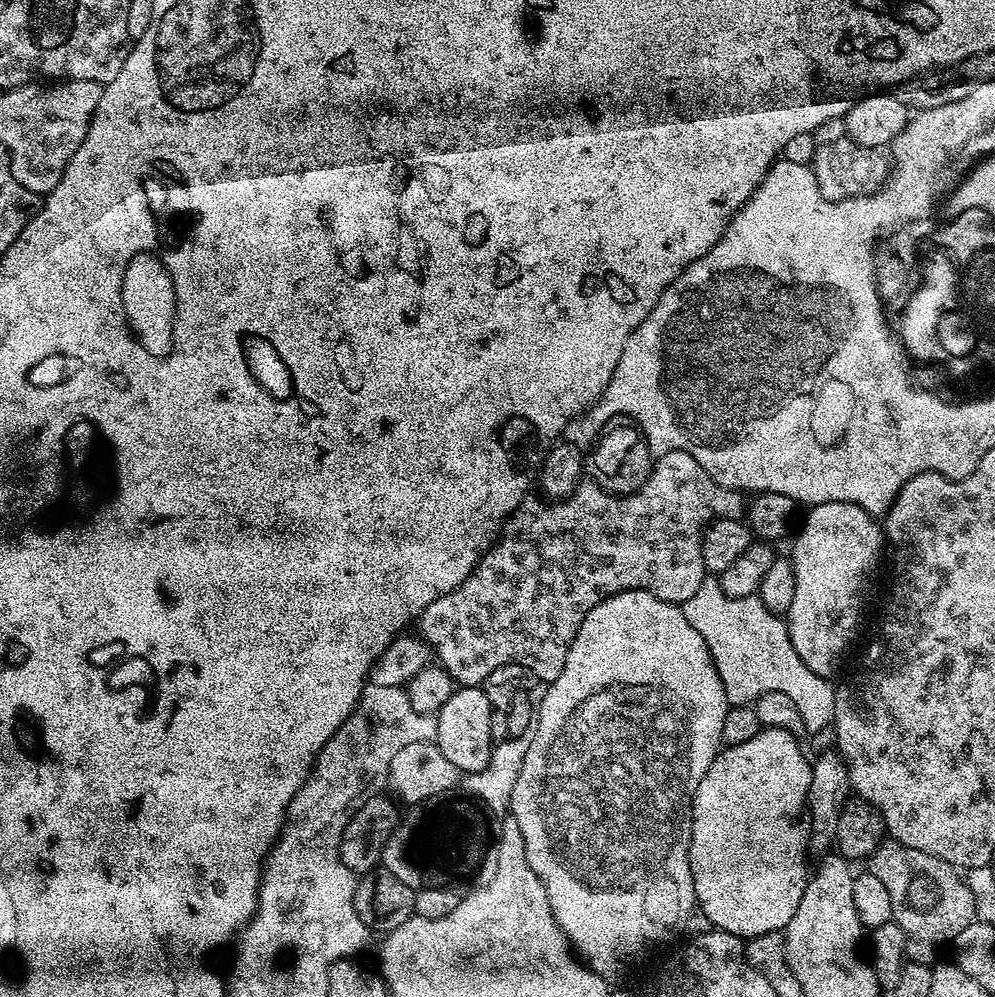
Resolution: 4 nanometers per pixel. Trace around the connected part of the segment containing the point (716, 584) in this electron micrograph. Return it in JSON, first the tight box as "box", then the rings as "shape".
{"box":[682,578,836,734],"shape":[[[706,578],[702,586],[698,586],[694,598],[686,601],[682,607],[686,614],[686,622],[690,622],[690,626],[694,626],[698,634],[702,634],[710,650],[714,666],[722,678],[722,686],[726,690],[729,705],[748,706],[767,692],[781,691],[788,694],[798,706],[798,711],[802,714],[805,733],[815,734],[827,729],[833,723],[834,698],[836,697],[833,681],[827,676],[814,674],[814,670],[810,670],[806,662],[798,658],[798,650],[794,650],[790,642],[787,623],[770,610],[766,610],[759,595],[750,598],[730,598],[722,590],[719,579]]]}

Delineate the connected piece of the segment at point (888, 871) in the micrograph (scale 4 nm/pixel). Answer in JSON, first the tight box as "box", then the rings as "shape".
{"box":[866,838,977,965],"shape":[[[891,838],[885,839],[878,846],[873,856],[866,861],[867,871],[874,874],[886,886],[890,894],[890,906],[892,907],[892,919],[901,928],[904,935],[904,954],[911,963],[935,965],[941,959],[940,951],[951,945],[977,919],[976,896],[968,889],[968,884],[963,880],[961,873],[947,864],[942,858],[934,854],[922,854],[922,850],[914,850],[910,846],[900,844]]]}

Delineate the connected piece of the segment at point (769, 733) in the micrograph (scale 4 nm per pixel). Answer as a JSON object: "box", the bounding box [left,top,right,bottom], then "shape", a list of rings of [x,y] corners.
{"box":[690,727,812,938],"shape":[[[761,727],[750,742],[742,742],[733,748],[725,747],[714,758],[710,770],[702,774],[702,782],[698,782],[698,790],[692,799],[692,841],[690,842],[690,870],[692,871],[692,881],[696,891],[696,902],[698,908],[705,912],[707,918],[712,923],[713,929],[721,932],[729,932],[741,938],[751,938],[770,934],[771,932],[783,933],[787,928],[790,918],[794,918],[794,910],[798,910],[798,902],[802,902],[804,887],[808,884],[810,875],[810,849],[808,847],[808,834],[810,824],[803,815],[796,816],[799,812],[805,811],[808,803],[808,787],[810,786],[810,774],[812,765],[809,757],[804,757],[804,752],[800,749],[800,740],[795,735],[786,730]]]}

